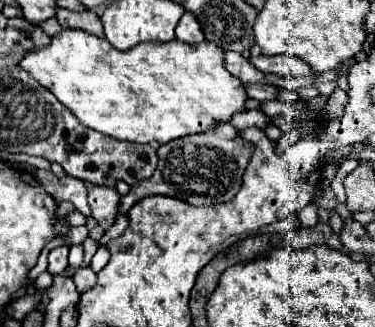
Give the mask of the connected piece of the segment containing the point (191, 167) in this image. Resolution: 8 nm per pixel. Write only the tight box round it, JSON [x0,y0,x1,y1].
[120,124,254,212]

